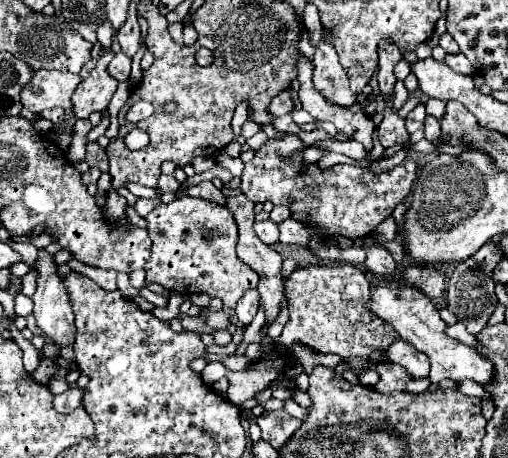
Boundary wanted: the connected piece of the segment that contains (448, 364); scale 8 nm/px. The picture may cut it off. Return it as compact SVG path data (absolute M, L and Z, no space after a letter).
M373 287L371 289L371 303L367 305L371 307L371 311L389 321L395 331L401 335L403 341L411 343L417 351L425 353L431 359L431 385L435 387L441 379L453 379L453 381L463 381L463 379L473 379L475 383L479 383L481 387L487 387L487 383L491 383L491 363L487 363L487 359L483 359L483 355L479 355L473 347L463 345L457 339L451 339L445 329L447 323L439 317L437 307L429 301L429 297L425 297L423 291L415 289L415 287Z

